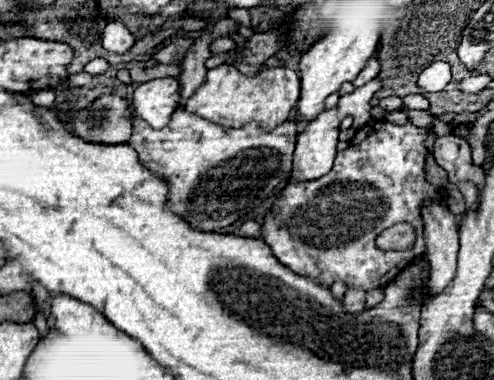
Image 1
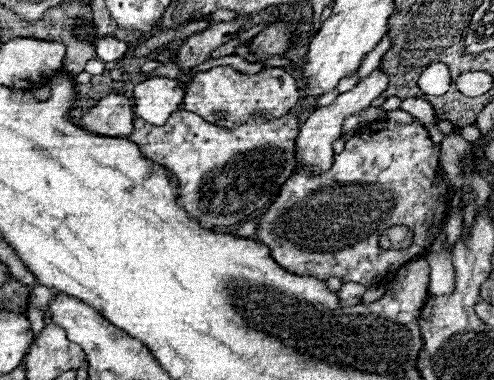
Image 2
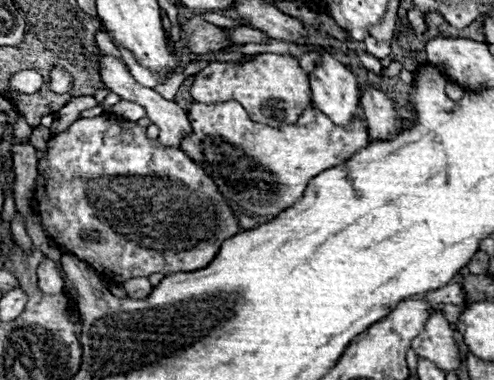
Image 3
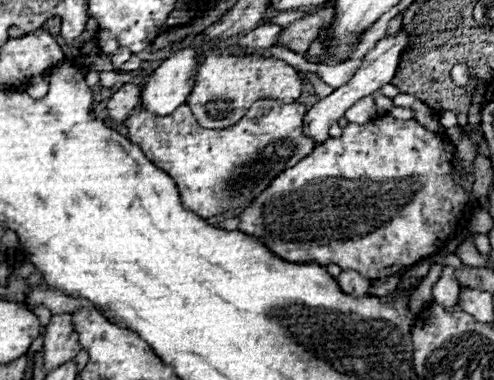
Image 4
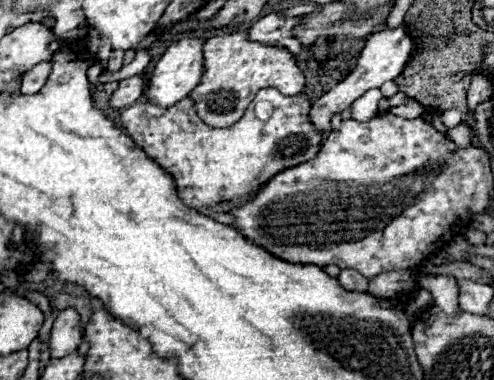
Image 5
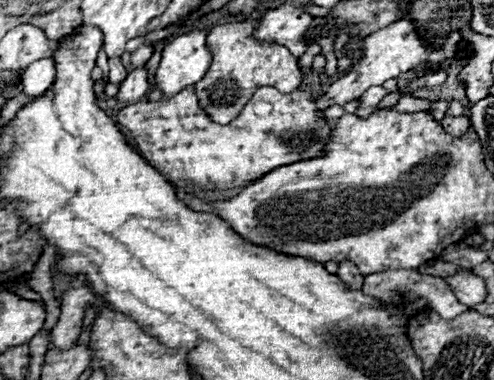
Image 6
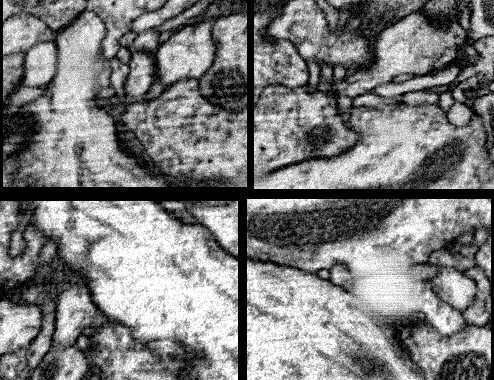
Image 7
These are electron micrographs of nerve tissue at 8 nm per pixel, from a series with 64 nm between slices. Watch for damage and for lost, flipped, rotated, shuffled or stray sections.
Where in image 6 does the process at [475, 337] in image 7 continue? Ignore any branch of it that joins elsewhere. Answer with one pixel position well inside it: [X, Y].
[460, 357]

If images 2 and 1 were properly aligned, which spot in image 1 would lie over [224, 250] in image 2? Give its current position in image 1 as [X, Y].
[223, 246]

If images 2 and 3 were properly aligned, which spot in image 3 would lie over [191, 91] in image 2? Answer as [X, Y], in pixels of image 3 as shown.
[304, 85]

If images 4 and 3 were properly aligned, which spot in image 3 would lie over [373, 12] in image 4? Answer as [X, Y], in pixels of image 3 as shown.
[120, 19]

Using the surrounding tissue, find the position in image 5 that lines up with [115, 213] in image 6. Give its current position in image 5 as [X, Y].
[114, 212]

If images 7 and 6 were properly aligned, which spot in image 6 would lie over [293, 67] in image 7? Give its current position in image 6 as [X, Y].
[284, 67]

